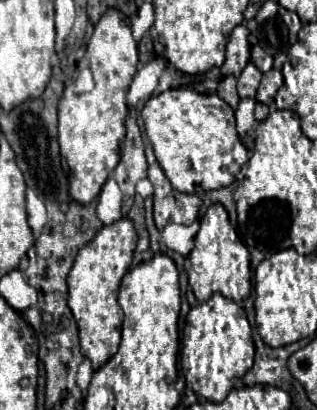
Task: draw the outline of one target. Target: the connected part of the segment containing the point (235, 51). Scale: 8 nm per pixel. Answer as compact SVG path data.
M238 25L226 45L226 61L220 67L222 75L240 75L244 65L250 61L250 43L248 43L248 29Z

